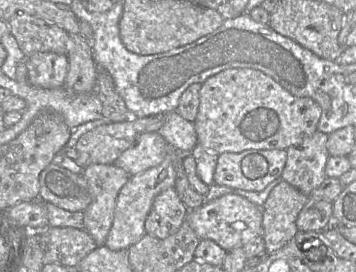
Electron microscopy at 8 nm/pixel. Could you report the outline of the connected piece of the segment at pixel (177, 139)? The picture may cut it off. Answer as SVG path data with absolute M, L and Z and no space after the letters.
M171 111L164 115L164 123L157 131L168 143L169 147L180 153L191 152L197 144L197 136L193 122Z

